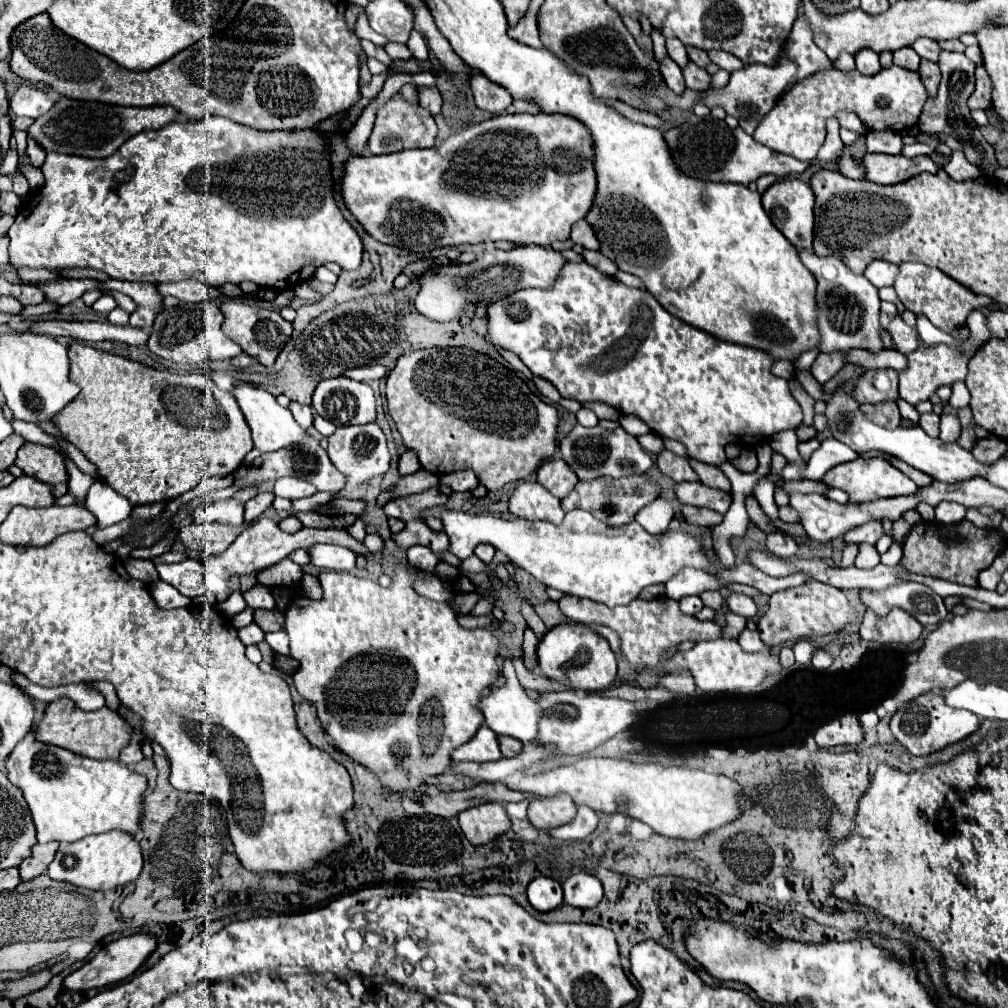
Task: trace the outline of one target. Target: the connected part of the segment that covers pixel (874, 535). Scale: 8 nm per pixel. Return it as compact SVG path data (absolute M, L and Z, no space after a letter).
M872 521L872 523L866 523L862 527L856 527L856 529L850 529L846 535L844 535L844 541L846 543L870 543L870 545L876 545L876 541L882 537L882 523L878 521Z

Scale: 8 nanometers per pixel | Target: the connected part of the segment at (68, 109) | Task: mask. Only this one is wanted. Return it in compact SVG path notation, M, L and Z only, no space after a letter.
M58 99L54 107L38 117L30 127L28 135L32 135L46 151L58 151L68 155L84 155L84 157L108 157L112 155L124 141L142 133L146 129L160 129L176 119L176 109L170 105L156 107L114 107L92 101L76 101L76 99Z

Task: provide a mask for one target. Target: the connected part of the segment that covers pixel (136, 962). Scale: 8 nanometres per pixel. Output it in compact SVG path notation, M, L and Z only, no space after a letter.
M134 933L134 935L128 935L128 937L120 937L112 943L108 943L104 949L100 949L96 953L96 957L90 959L86 965L82 965L74 973L70 973L64 979L64 987L74 989L74 991L82 991L82 989L92 989L92 987L104 987L104 985L118 983L118 981L130 977L156 947L158 947L158 937L150 935L150 933Z

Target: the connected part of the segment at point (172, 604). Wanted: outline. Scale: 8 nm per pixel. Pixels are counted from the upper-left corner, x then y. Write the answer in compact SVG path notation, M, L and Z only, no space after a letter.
M156 581L150 587L150 595L156 601L156 605L162 609L178 609L178 607L188 607L192 603L192 599L184 597L180 591L176 591L176 587L164 581Z

